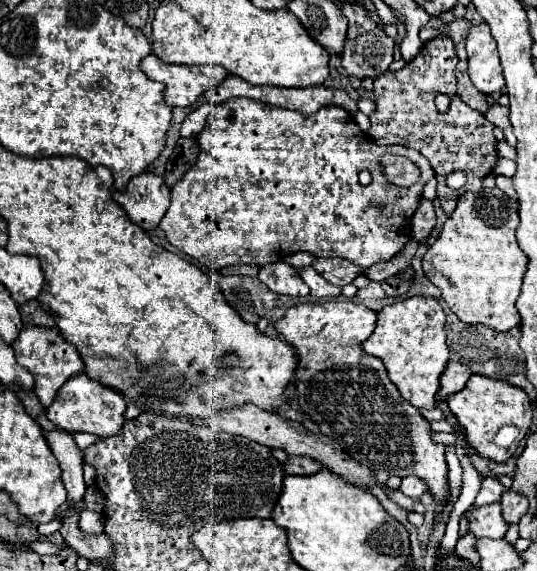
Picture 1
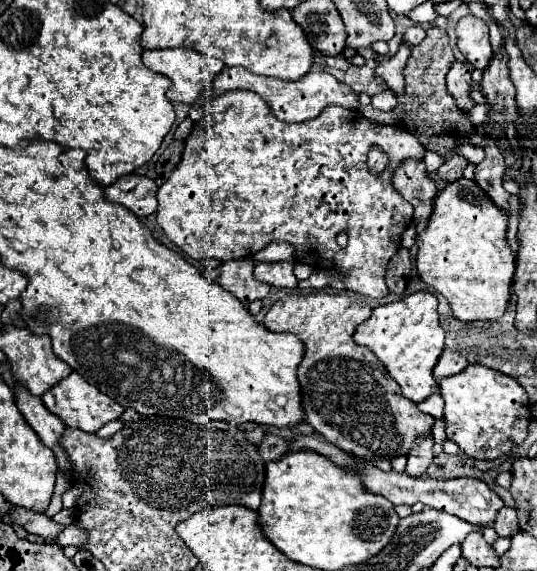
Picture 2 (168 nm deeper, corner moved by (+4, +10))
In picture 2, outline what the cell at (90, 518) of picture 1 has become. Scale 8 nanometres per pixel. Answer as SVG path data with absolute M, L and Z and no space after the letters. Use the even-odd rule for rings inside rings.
M73 523L69 527L65 527L63 533L56 538L56 543L62 547L69 545L80 547L85 541L87 541L87 537L83 535L83 529L79 525L73 525Z

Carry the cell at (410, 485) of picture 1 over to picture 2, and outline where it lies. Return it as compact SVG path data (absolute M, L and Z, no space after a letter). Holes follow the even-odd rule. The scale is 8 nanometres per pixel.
M429 433L429 437L421 437L421 441L417 441L417 445L413 447L413 453L409 453L407 457L409 457L409 461L407 461L405 473L411 477L421 477L435 457L433 435Z

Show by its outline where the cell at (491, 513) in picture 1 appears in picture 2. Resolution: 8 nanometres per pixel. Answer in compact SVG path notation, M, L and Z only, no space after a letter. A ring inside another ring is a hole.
M363 461L361 463L361 473L359 473L363 485L377 495L383 495L385 499L389 499L393 505L413 505L417 501L421 501L427 507L439 509L439 511L447 511L463 521L487 527L495 521L499 509L503 507L501 497L483 481L479 479L449 479L449 481L441 481L441 479L423 479L423 477L409 477L407 473L397 473L397 471L381 471L377 469L371 461Z

